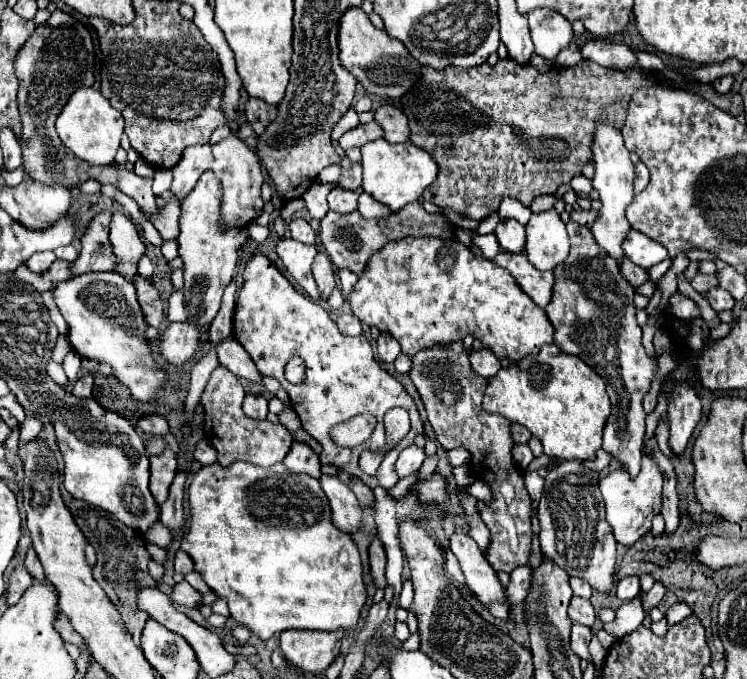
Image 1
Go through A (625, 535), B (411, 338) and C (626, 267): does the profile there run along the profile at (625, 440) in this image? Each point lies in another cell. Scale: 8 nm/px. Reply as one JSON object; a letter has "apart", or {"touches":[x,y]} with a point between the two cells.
{"A":{"touches":[628,472]},"B":{"touches":[550,323]},"C":{"touches":[624,277]}}

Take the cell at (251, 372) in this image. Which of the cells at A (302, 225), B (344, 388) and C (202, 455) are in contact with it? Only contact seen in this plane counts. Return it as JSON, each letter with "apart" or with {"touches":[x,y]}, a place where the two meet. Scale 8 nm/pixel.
{"A":"apart","B":{"touches":[248,355]},"C":"apart"}

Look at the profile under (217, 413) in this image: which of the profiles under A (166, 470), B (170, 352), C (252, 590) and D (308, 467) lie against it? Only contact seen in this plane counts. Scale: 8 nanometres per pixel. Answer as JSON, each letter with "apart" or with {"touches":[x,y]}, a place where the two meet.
{"A":"apart","B":"apart","C":{"touches":[242,461]},"D":{"touches":[288,451]}}

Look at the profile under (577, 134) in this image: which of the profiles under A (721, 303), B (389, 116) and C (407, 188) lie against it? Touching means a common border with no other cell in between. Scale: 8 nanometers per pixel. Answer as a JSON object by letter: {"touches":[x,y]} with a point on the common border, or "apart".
{"A":"apart","B":{"touches":[407,120]},"C":{"touches":[432,159]}}

